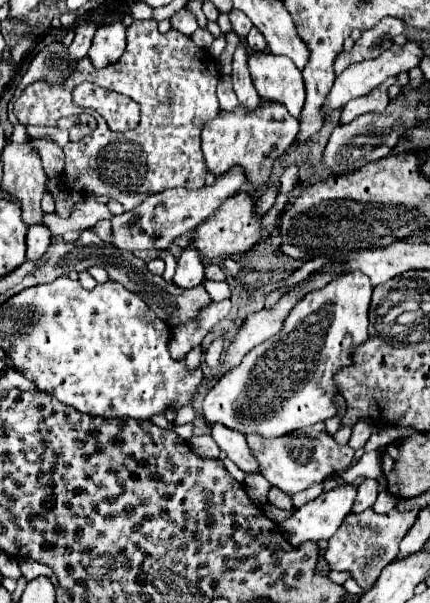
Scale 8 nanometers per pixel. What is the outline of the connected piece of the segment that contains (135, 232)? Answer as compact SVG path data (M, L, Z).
M237 167L229 171L227 175L219 177L213 187L201 187L197 191L193 189L165 189L157 195L149 195L137 209L127 211L123 215L111 217L111 231L113 241L111 245L135 253L139 249L167 249L179 235L185 235L193 231L203 219L207 219L227 197L235 195L235 191L245 183L243 171Z

